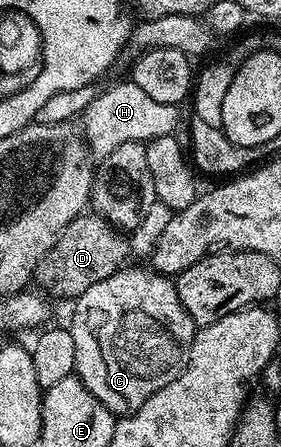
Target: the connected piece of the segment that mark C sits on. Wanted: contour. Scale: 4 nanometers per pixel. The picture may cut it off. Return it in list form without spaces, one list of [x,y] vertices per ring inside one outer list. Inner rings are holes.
[[[128,265],[106,277],[106,281],[90,285],[86,293],[75,299],[73,307],[76,308],[70,322],[76,362],[74,373],[84,382],[86,389],[90,389],[92,396],[117,417],[137,411],[151,395],[158,393],[158,389],[170,385],[170,381],[180,376],[198,330],[178,297],[175,282],[167,275],[144,267]]]

